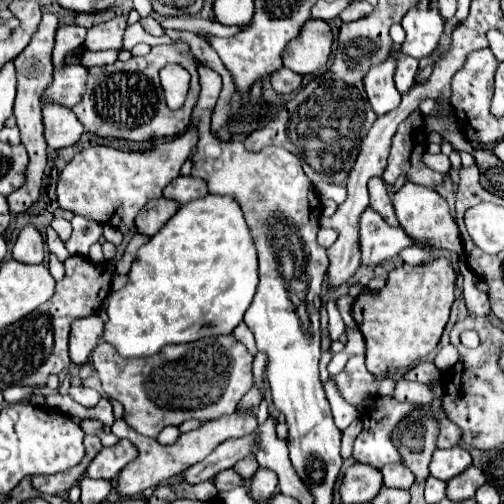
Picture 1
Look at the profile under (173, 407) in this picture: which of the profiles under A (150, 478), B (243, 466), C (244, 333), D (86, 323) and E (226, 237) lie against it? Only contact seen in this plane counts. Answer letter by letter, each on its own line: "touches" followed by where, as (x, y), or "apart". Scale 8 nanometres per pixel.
A: touches (137, 431)
B: apart
C: touches (243, 343)
D: touches (92, 349)
E: touches (162, 347)

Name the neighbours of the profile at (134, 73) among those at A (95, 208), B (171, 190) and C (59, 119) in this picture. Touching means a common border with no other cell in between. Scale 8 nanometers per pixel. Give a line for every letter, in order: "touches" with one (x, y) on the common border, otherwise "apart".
A: touches (178, 135)
B: apart
C: touches (79, 119)

